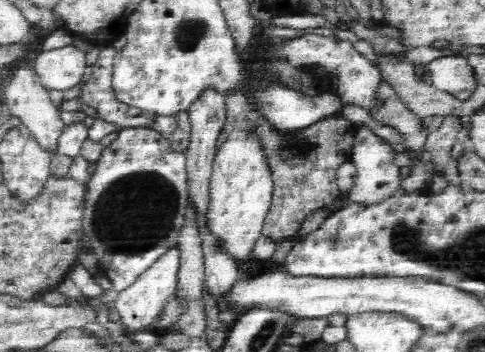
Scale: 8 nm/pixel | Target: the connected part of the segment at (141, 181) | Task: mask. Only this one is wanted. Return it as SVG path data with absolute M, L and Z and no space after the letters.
M143 127L120 130L116 140L103 148L96 165L96 171L86 186L81 229L96 255L98 268L104 270L104 276L112 284L111 289L104 290L99 297L90 300L92 304L102 307L114 304L116 294L112 296L113 290L118 293L126 290L160 256L176 247L186 222L188 178L184 153L172 151L164 136L156 130Z

